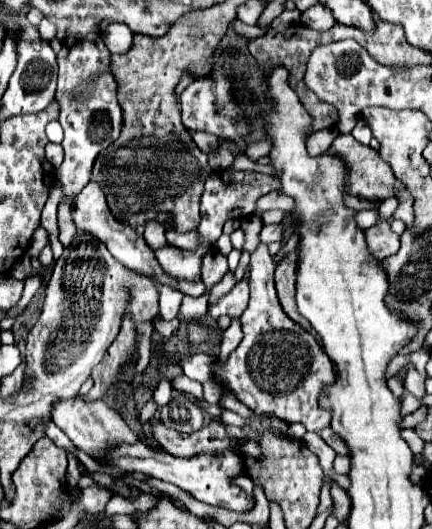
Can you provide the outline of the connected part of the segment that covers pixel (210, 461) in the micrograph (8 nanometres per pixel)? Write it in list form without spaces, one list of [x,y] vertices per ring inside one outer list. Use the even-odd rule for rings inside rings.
[[[138,440],[134,446],[126,446],[126,444],[116,446],[108,462],[130,474],[144,472],[144,474],[150,474],[152,478],[160,478],[164,482],[176,484],[178,488],[186,490],[188,494],[192,494],[196,500],[204,504],[212,504],[212,506],[220,506],[236,512],[248,512],[254,508],[254,498],[250,498],[244,490],[240,490],[230,482],[234,476],[240,474],[240,454],[234,454],[234,450],[224,450],[224,454],[198,454],[196,458],[186,460],[160,450],[152,450]]]

